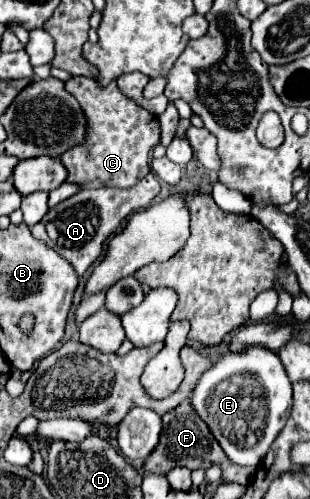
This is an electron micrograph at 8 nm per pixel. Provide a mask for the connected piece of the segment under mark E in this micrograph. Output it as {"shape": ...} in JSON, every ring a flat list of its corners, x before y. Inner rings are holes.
{"shape":[[252,346,242,354,224,354,202,374,192,392,192,406,208,424,226,456,238,466,256,468,284,428,293,405,293,390,276,352]]}

